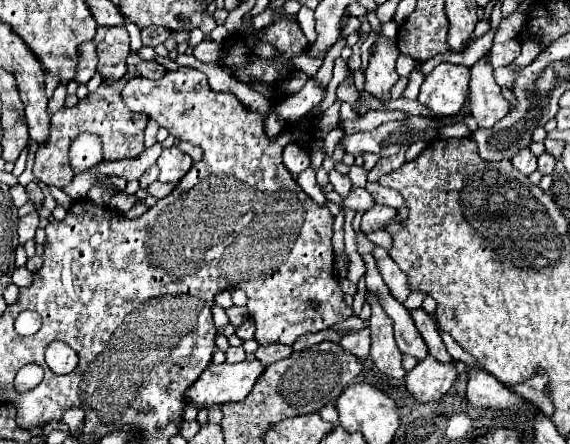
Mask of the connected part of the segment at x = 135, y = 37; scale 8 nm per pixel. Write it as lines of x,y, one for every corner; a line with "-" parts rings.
125,21
125,27
129,29
130,52
131,54
136,54
136,52
142,47
140,30
137,29
135,25
127,23
127,21

